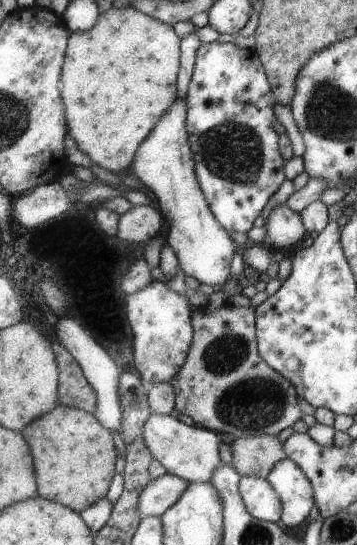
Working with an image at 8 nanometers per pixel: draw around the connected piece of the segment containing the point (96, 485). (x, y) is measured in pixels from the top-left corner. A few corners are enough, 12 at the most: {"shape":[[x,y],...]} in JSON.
{"shape":[[60,404],[21,433],[37,495],[80,514],[117,453],[93,414]]}

